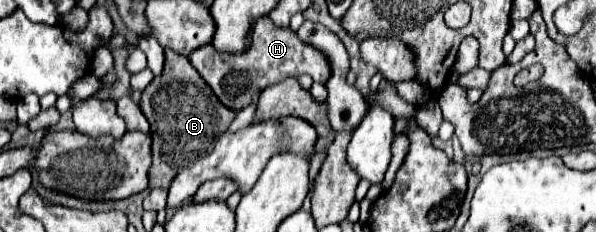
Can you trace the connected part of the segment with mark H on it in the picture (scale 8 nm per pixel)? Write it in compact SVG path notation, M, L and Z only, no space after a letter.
M267 16L255 22L251 30L251 44L243 54L221 54L213 46L203 46L195 50L189 56L189 60L203 76L203 80L211 86L219 102L223 102L223 106L235 112L247 108L255 92L263 92L263 88L281 82L289 76L297 78L301 74L309 74L315 82L321 84L325 84L331 76L331 66L327 62L327 56L321 50L301 42L297 34L291 32L289 28L277 28Z

